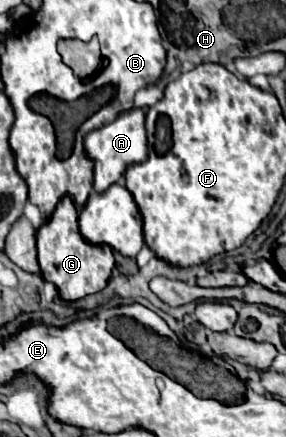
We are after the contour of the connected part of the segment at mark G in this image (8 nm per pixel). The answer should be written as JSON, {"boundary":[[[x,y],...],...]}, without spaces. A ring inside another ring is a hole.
{"boundary":[[[64,197],[50,219],[38,229],[38,263],[44,281],[56,285],[64,301],[78,301],[86,295],[98,293],[108,285],[114,269],[114,253],[108,245],[90,245],[78,231],[78,209],[70,197]]]}

